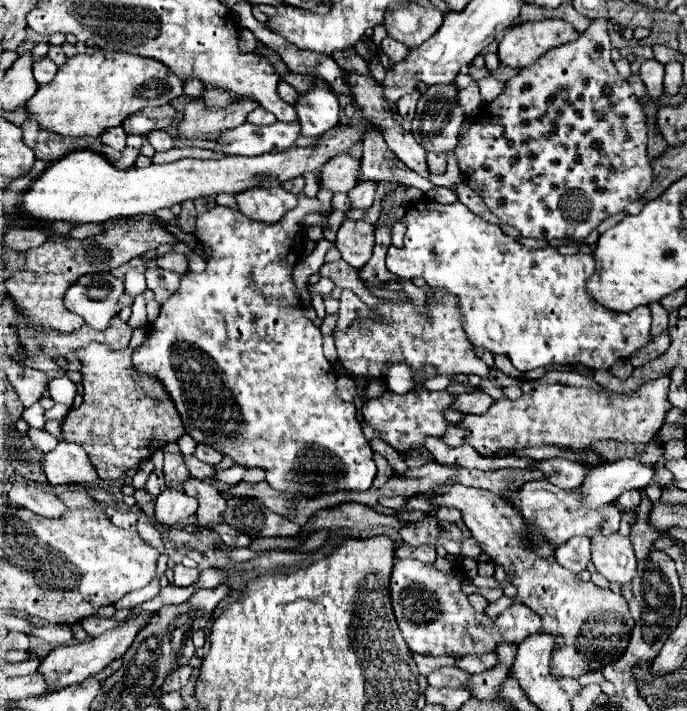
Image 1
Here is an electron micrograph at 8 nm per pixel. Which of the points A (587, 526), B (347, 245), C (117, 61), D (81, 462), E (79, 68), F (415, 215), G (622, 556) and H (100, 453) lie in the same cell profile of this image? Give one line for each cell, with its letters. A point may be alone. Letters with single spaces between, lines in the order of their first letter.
A
B
C E
D
F
G
H

